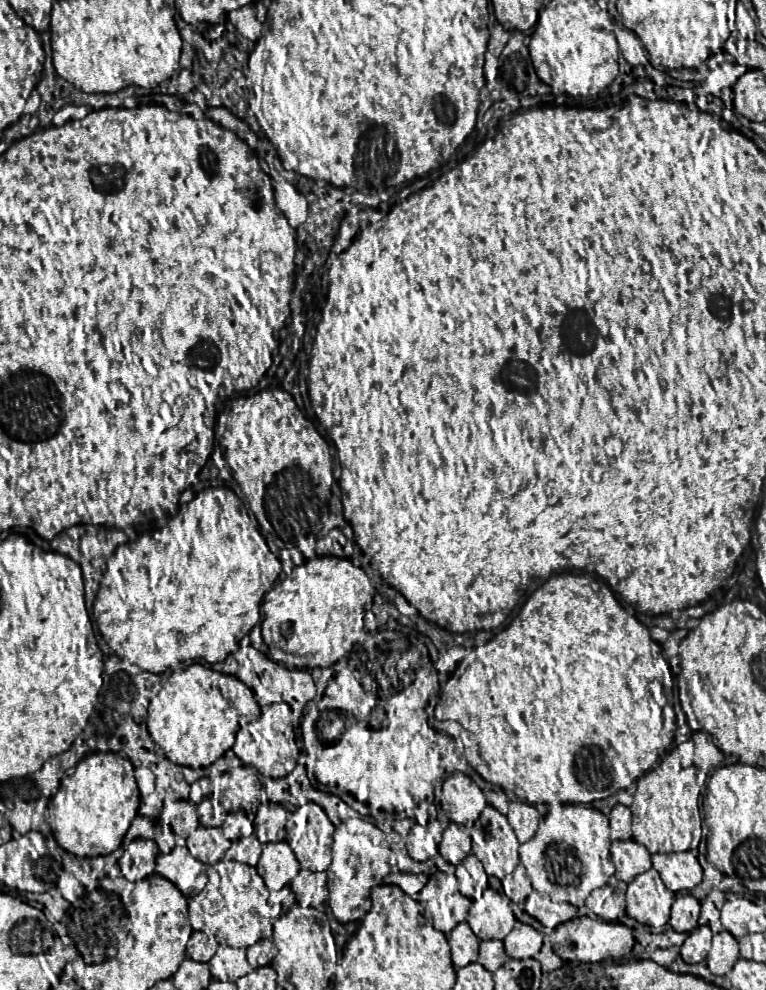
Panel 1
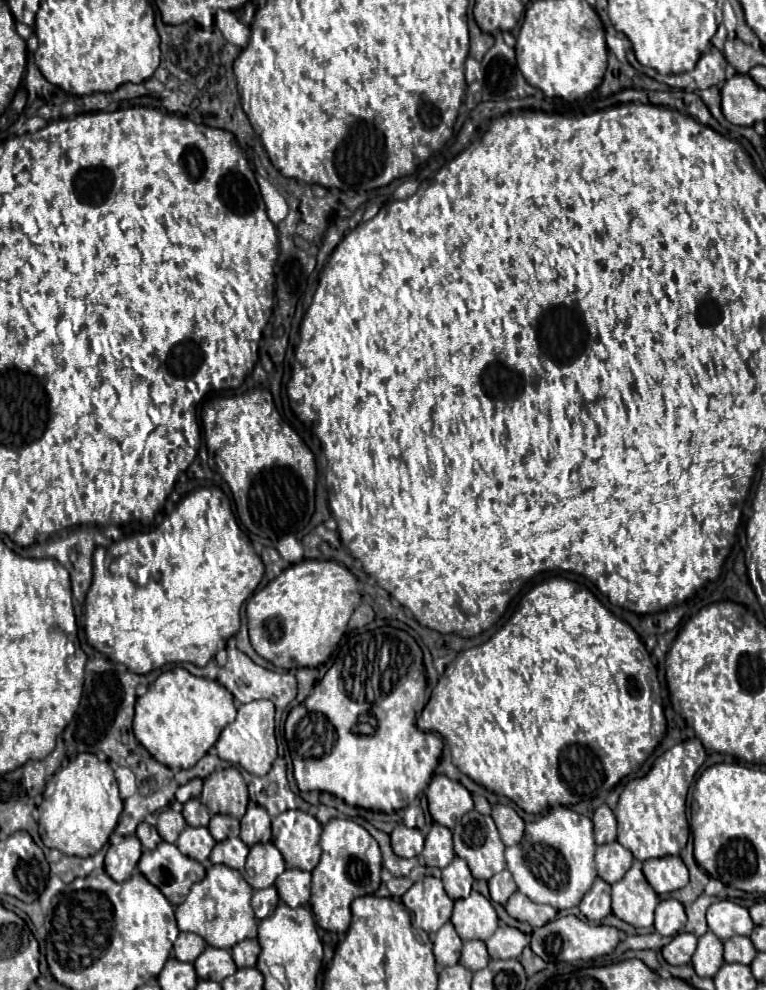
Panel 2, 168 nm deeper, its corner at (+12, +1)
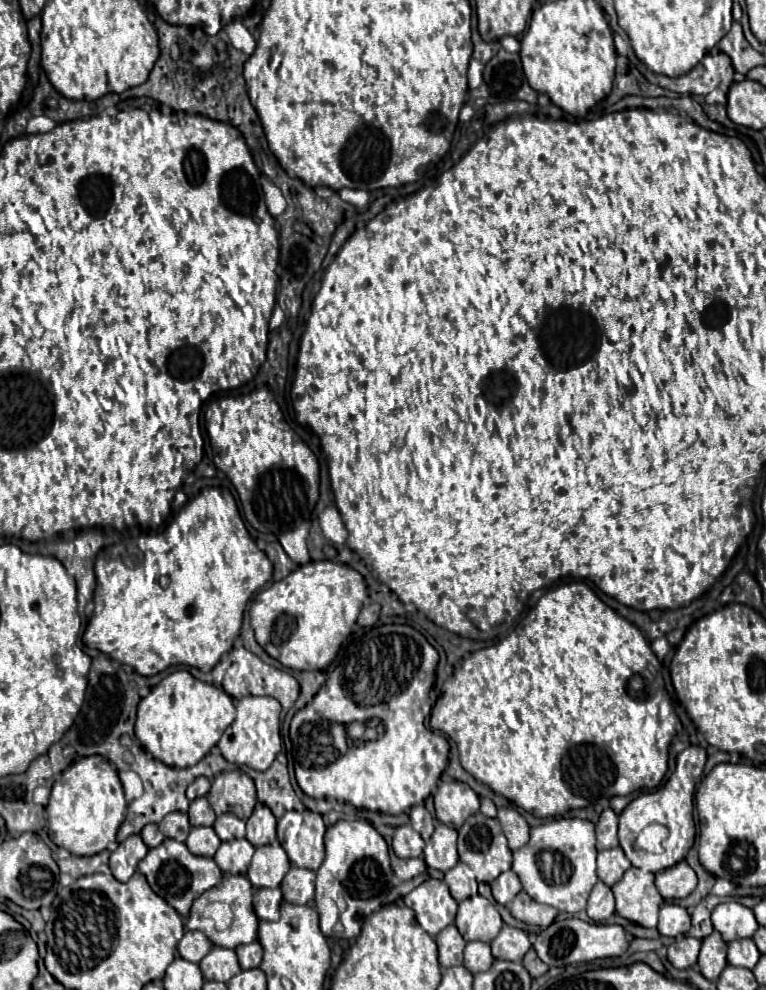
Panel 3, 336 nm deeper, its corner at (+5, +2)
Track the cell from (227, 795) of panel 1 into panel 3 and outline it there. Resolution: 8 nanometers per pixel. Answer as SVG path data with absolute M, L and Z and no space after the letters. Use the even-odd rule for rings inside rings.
M225 771L215 777L207 799L217 815L233 813L243 821L251 817L257 803L253 779L243 771Z

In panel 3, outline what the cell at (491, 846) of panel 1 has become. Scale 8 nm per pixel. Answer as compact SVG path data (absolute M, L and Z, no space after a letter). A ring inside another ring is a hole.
M481 813L471 815L471 819L467 819L467 823L459 829L459 859L467 863L475 871L477 881L483 881L483 883L491 883L503 871L509 871L511 869L511 851L507 847L507 839L501 831L499 821L485 817Z

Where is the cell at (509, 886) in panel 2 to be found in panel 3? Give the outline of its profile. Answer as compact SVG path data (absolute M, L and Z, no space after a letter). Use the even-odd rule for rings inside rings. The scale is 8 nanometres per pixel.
M505 871L501 873L493 883L491 883L491 891L493 891L493 899L499 905L507 905L513 901L513 897L521 891L521 883L519 877L513 871Z

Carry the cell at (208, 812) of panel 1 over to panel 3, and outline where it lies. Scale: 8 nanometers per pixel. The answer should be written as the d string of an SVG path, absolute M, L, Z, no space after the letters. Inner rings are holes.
M199 797L199 799L191 801L191 805L189 805L189 823L193 827L197 827L197 825L211 827L215 823L215 811L211 809L211 805L205 797Z

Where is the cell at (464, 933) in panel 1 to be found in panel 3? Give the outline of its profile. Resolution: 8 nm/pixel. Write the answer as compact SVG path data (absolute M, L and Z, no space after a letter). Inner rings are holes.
M455 925L445 927L437 937L437 947L439 947L439 963L441 967L455 967L463 963L463 949L465 949L465 941L459 935Z

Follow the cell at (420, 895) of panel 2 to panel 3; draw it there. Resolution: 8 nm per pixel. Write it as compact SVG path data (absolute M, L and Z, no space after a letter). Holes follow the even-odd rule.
M427 879L409 895L405 895L403 901L415 911L419 925L431 937L455 921L457 901L451 897L449 887L439 879Z

